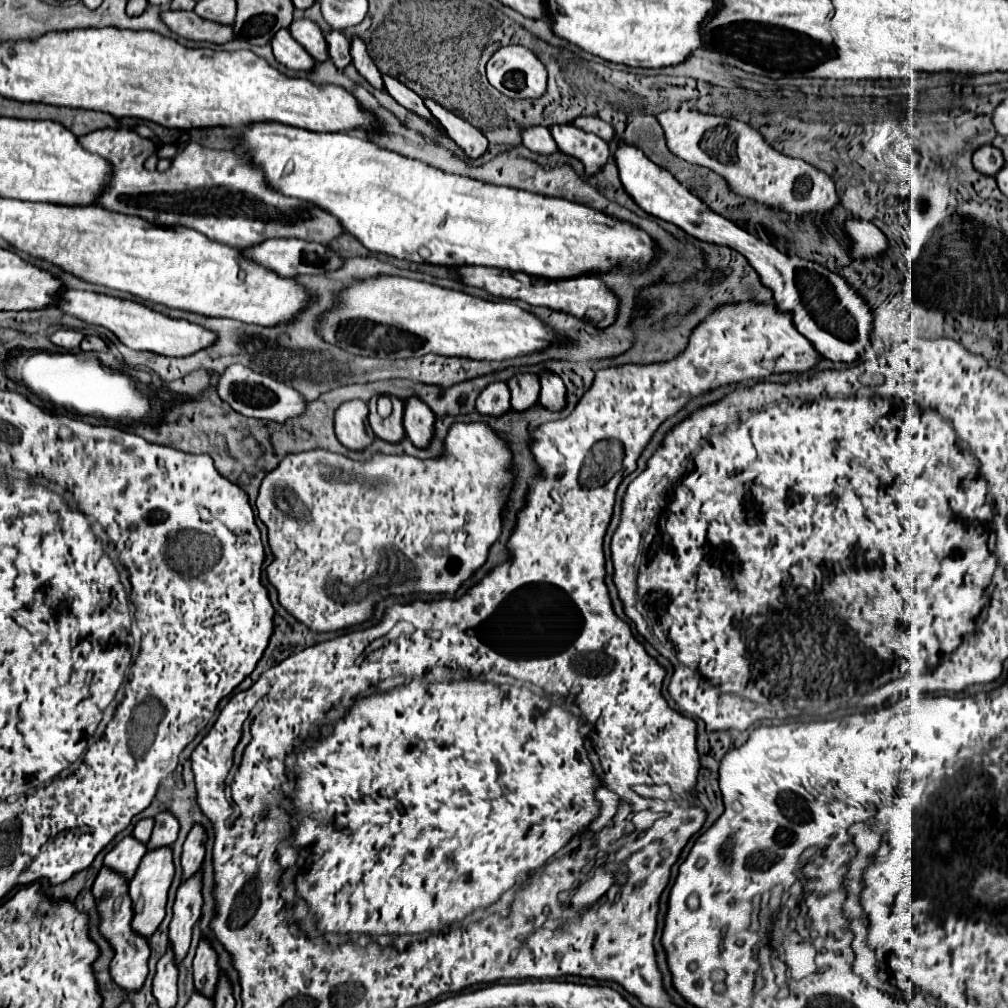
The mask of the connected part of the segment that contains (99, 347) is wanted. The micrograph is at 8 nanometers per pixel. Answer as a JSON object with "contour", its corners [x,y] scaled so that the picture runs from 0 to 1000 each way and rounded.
{"contour":[[[89,332],[89,334],[83,334],[83,338],[79,340],[79,346],[83,348],[97,348],[97,350],[105,350],[107,348],[107,342],[95,334],[95,332]]]}

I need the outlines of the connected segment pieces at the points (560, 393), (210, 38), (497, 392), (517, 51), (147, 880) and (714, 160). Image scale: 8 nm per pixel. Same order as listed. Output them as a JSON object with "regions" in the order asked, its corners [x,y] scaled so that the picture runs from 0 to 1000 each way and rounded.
{"regions":[[[[538,368],[536,370],[536,402],[548,406],[548,408],[556,408],[562,400],[562,384],[558,380],[558,376],[554,372],[550,372],[548,368]]],[[[169,11],[161,13],[161,21],[179,37],[188,41],[206,41],[206,43],[226,43],[232,39],[228,25],[212,23],[196,17],[192,11]]],[[[490,378],[480,384],[472,396],[472,406],[478,412],[498,412],[506,406],[506,388],[498,378]]],[[[518,45],[496,47],[482,64],[490,88],[506,98],[532,98],[542,92],[542,66]]],[[[155,840],[151,844],[145,844],[141,850],[131,874],[129,874],[129,890],[133,896],[133,912],[131,920],[141,930],[149,930],[159,914],[163,912],[165,902],[165,888],[169,882],[169,876],[173,872],[173,856],[171,856],[171,842],[169,840]]],[[[685,108],[657,110],[651,116],[661,132],[663,148],[671,156],[706,168],[718,176],[724,189],[734,195],[742,195],[790,215],[802,215],[808,211],[817,213],[831,203],[827,180],[819,172],[800,164],[798,160],[768,150],[750,128],[736,120],[712,114],[696,114]]]]}

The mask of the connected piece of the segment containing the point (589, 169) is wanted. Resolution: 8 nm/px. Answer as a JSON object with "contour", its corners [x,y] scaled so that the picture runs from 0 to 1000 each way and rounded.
{"contour":[[[550,124],[546,132],[560,154],[573,158],[581,174],[591,174],[603,160],[603,144],[595,136],[581,132],[569,124]]]}

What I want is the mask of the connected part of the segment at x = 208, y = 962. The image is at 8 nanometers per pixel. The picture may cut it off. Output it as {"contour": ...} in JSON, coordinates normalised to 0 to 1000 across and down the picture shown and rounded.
{"contour":[[[198,932],[194,939],[194,949],[192,949],[192,979],[210,989],[212,987],[212,977],[216,973],[216,947],[206,932]]]}

